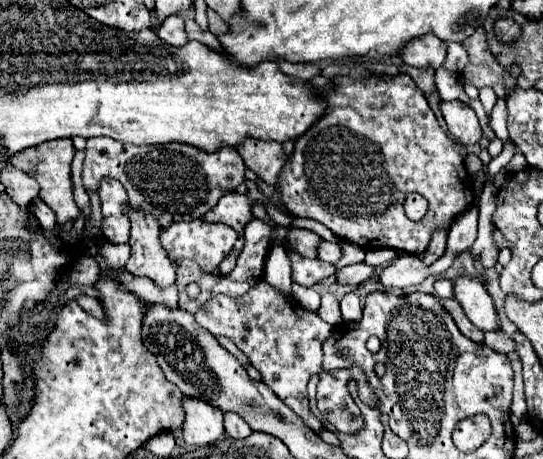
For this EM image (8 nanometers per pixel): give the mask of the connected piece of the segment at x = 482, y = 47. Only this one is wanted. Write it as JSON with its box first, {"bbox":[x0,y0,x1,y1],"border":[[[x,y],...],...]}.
{"bbox":[462,26,516,98],"border":[[[484,26],[476,28],[476,32],[462,42],[462,46],[468,52],[468,64],[462,74],[464,84],[472,84],[478,90],[490,86],[498,98],[506,98],[506,76],[508,76],[508,88],[512,88],[516,80],[512,72],[506,70],[490,52]]]}

